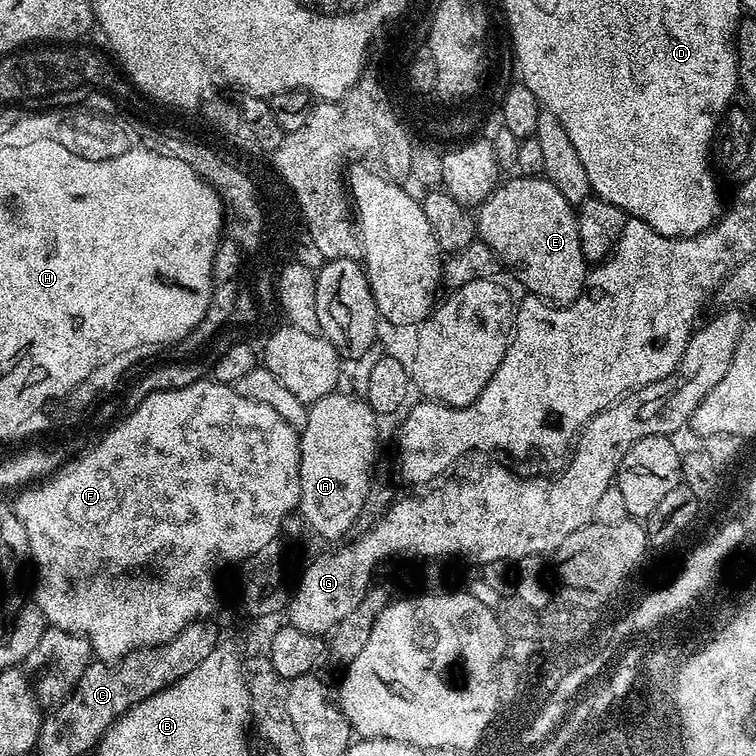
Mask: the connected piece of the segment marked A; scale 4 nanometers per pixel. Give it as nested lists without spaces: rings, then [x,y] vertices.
[[[343,390],[331,392],[308,409],[308,421],[300,433],[298,512],[305,525],[324,540],[339,541],[347,537],[358,518],[358,510],[374,479],[372,455],[376,452],[376,423],[377,414],[367,399],[355,400]]]

